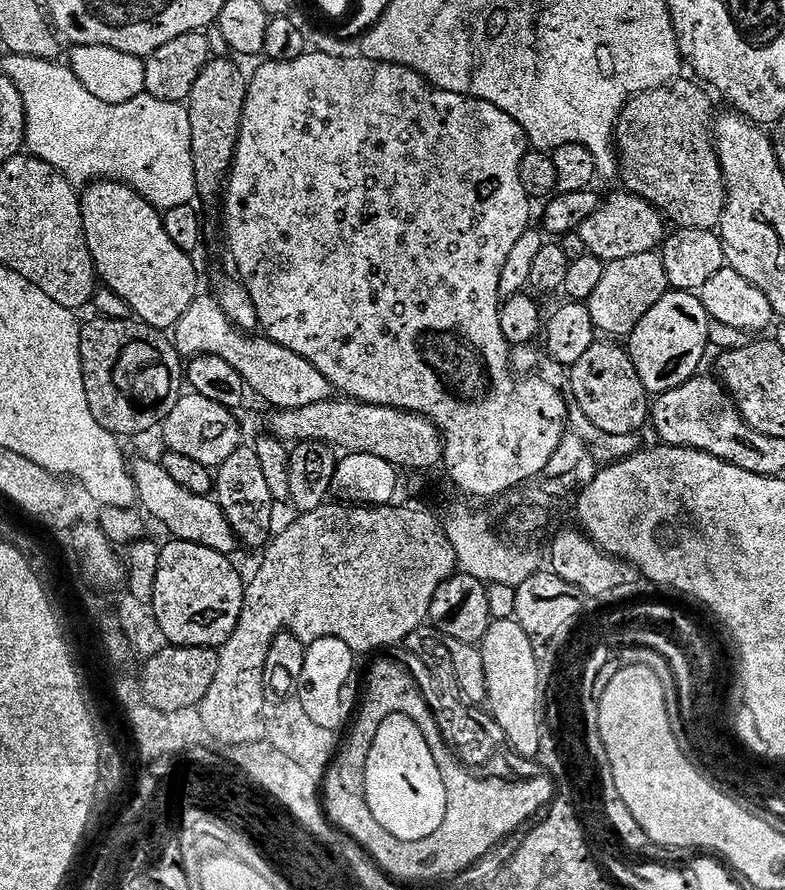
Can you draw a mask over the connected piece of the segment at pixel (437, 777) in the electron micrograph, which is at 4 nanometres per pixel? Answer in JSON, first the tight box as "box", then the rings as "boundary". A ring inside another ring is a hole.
{"box":[364,713,447,842],"boundary":[[[394,713],[386,718],[386,722],[382,722],[382,730],[378,730],[374,746],[370,746],[364,793],[370,814],[374,814],[377,822],[390,830],[394,838],[402,838],[402,842],[424,841],[441,824],[447,796],[436,756],[431,752],[418,726],[401,713]]]}

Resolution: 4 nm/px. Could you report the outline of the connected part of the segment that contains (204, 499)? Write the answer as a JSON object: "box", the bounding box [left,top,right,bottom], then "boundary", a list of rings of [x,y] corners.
{"box":[130,460,238,557],"boundary":[[[132,460],[130,469],[133,482],[136,484],[136,499],[139,507],[145,513],[148,511],[169,532],[167,534],[169,537],[185,540],[186,542],[194,542],[198,546],[206,546],[210,550],[218,550],[226,557],[233,555],[232,551],[238,548],[236,532],[230,526],[230,522],[220,505],[216,503],[211,495],[199,496],[190,490],[186,490],[186,486],[178,486],[178,482],[174,482],[174,478],[170,478],[170,474],[166,474],[163,463],[157,461],[155,464],[152,460],[136,460],[134,462]]]}

